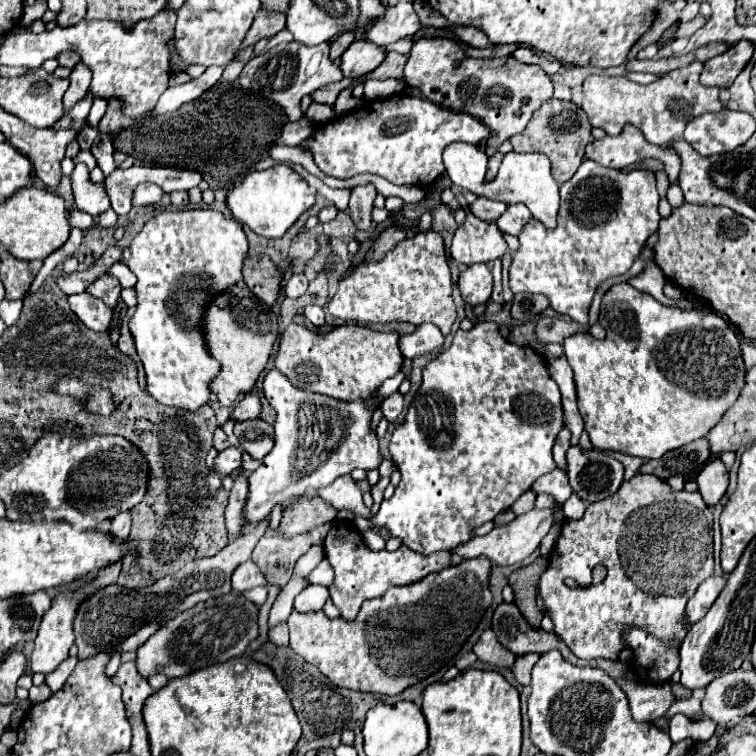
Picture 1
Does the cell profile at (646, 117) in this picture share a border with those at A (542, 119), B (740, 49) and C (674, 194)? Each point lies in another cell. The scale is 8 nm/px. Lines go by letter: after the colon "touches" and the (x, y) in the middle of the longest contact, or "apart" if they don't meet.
A: touches (586, 116)
B: touches (702, 83)
C: apart

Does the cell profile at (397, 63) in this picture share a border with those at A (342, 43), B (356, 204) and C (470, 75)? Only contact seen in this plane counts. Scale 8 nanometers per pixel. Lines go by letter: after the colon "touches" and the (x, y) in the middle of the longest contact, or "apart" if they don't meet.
A: apart
B: apart
C: touches (403, 67)

